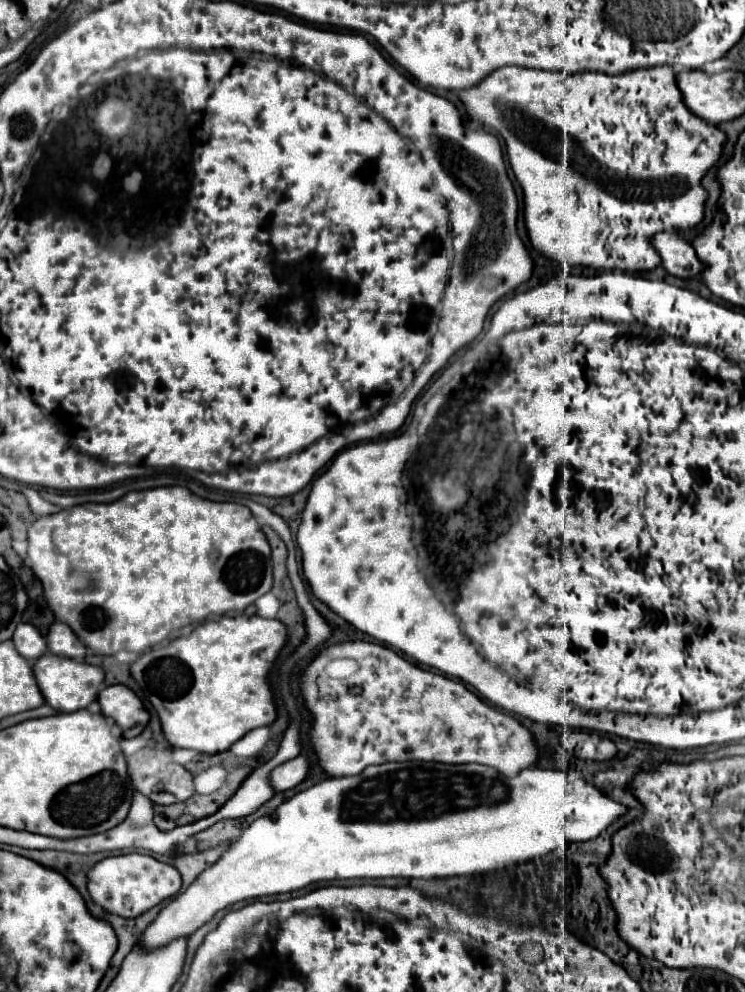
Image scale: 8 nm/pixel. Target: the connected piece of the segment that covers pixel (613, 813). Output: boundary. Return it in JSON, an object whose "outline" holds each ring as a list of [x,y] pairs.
{"outline":[[[404,761],[404,763],[384,763],[384,765],[376,765],[376,767],[366,767],[360,775],[354,777],[332,777],[332,779],[324,779],[316,785],[312,785],[306,791],[296,793],[292,799],[284,801],[272,815],[264,815],[260,819],[256,819],[240,837],[238,841],[234,841],[224,853],[222,857],[210,865],[208,869],[204,869],[196,881],[180,895],[176,895],[160,913],[158,917],[148,925],[146,933],[142,935],[140,943],[146,947],[160,947],[170,943],[176,937],[190,937],[198,927],[202,927],[206,921],[212,919],[212,915],[236,901],[242,899],[250,899],[250,897],[260,897],[260,895],[274,895],[274,893],[286,893],[286,891],[294,891],[294,889],[302,889],[310,883],[316,881],[334,881],[334,879],[368,879],[368,877],[418,877],[418,879],[436,879],[436,877],[458,877],[458,875],[478,875],[478,873],[490,873],[496,869],[504,869],[510,865],[518,865],[518,863],[526,863],[532,861],[536,857],[542,857],[550,851],[560,849],[564,843],[568,841],[590,841],[596,839],[606,827],[610,827],[618,817],[626,815],[626,807],[614,799],[610,799],[608,795],[604,795],[598,787],[594,787],[592,783],[584,781],[584,779],[574,779],[570,781],[568,775],[564,771],[554,771],[554,769],[538,769],[538,767],[530,767],[520,771],[516,777],[506,779],[498,769],[494,767],[486,767],[486,765],[476,765],[476,763],[468,763],[468,765],[446,765],[446,763],[426,763],[426,761]]]}

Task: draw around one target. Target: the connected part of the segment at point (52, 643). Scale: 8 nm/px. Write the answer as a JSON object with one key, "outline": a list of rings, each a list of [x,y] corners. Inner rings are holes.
{"outline":[[[54,621],[48,629],[46,641],[48,641],[50,653],[62,655],[62,657],[68,657],[68,659],[74,659],[74,661],[84,661],[86,647],[78,641],[78,637],[74,637],[72,629],[66,623]]]}

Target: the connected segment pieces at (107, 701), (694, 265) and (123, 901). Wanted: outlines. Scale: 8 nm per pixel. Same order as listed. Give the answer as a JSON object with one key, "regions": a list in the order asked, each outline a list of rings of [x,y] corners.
{"regions":[[[[110,685],[98,693],[100,709],[106,717],[112,717],[122,729],[124,739],[132,739],[142,733],[150,715],[142,701],[124,685]]],[[[656,233],[652,245],[662,259],[662,267],[676,277],[698,277],[702,263],[696,259],[694,247],[676,233]]],[[[128,853],[118,857],[106,857],[94,865],[88,873],[88,891],[92,899],[102,905],[106,911],[120,917],[138,917],[164,899],[176,895],[180,891],[180,873],[168,863],[156,861],[150,855]]]]}

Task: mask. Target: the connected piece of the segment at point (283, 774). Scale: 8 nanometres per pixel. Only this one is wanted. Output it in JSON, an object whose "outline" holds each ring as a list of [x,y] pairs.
{"outline":[[[296,757],[290,759],[282,765],[278,765],[272,773],[270,773],[270,785],[274,791],[288,791],[292,787],[296,787],[308,773],[308,761],[306,757]]]}

